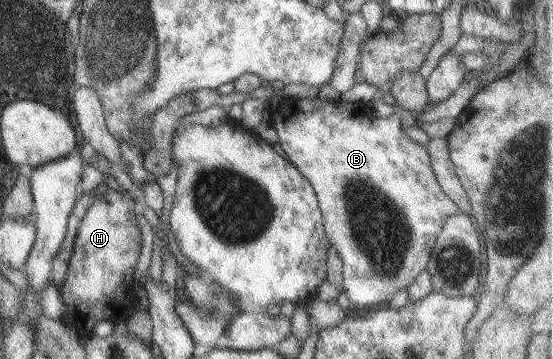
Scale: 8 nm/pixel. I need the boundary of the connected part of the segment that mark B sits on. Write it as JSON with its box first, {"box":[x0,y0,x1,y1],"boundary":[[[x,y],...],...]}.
{"box":[270,96,461,313],"boundary":[[[318,96],[311,97],[287,97],[284,98],[270,110],[270,124],[274,127],[278,134],[278,144],[282,146],[282,150],[286,152],[288,160],[294,167],[303,174],[310,182],[315,191],[317,200],[319,201],[319,210],[323,215],[325,234],[329,244],[336,249],[340,260],[343,264],[343,283],[342,293],[344,293],[353,305],[353,313],[362,313],[368,309],[375,309],[385,306],[396,293],[402,289],[407,289],[416,277],[427,268],[428,261],[437,237],[440,235],[442,227],[446,224],[446,220],[456,214],[461,214],[460,208],[441,190],[436,181],[434,172],[430,167],[430,154],[423,145],[412,141],[404,132],[400,115],[393,113],[386,118],[378,118],[373,114],[370,103],[348,102],[342,100],[321,100]]]}

